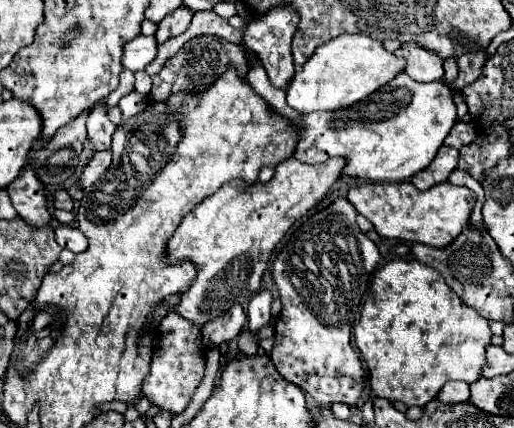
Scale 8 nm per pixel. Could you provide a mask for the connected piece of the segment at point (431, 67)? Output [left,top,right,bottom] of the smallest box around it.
[395,43,443,81]

